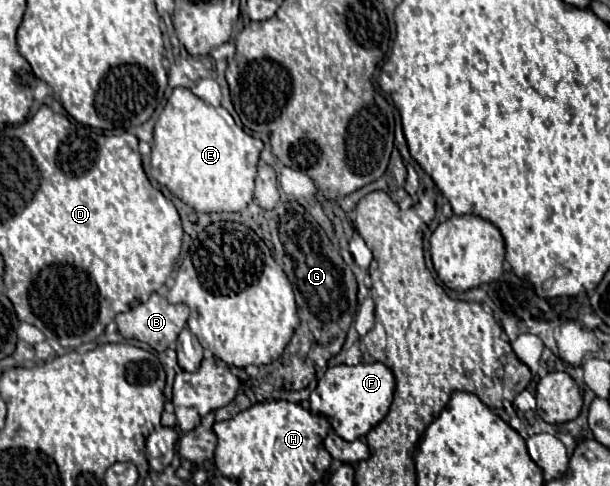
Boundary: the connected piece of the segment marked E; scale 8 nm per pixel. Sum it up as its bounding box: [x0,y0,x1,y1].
[152,87,262,213]

